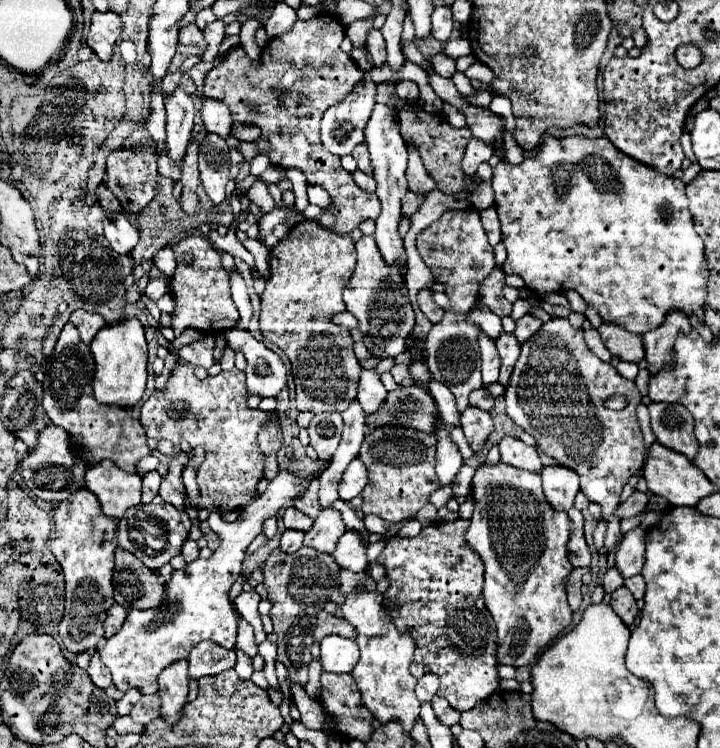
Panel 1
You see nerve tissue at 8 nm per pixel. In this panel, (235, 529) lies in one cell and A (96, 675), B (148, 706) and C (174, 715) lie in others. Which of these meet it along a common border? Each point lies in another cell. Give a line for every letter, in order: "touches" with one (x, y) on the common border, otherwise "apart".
A: touches (105, 666)
B: touches (149, 693)
C: touches (166, 668)

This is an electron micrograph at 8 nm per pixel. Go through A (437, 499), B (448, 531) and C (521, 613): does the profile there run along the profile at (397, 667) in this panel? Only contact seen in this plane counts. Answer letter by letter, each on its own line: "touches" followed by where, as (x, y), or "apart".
A: apart
B: touches (395, 625)
C: apart

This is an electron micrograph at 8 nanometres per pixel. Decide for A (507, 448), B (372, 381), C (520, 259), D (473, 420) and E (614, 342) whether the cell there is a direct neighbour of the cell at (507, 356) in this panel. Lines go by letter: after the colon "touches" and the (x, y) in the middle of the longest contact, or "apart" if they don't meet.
A: apart
B: apart
C: apart
D: apart
E: apart

